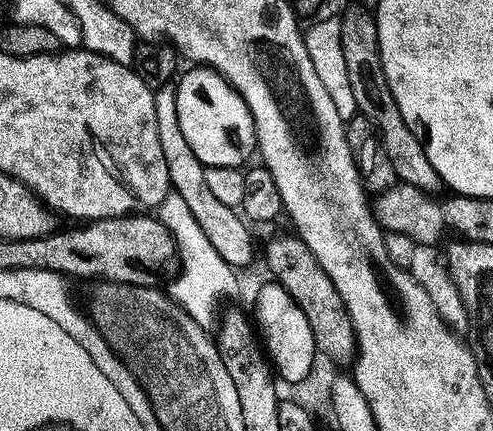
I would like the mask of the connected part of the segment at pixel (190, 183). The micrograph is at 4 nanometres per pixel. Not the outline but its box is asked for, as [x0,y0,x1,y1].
[155,82,255,270]

